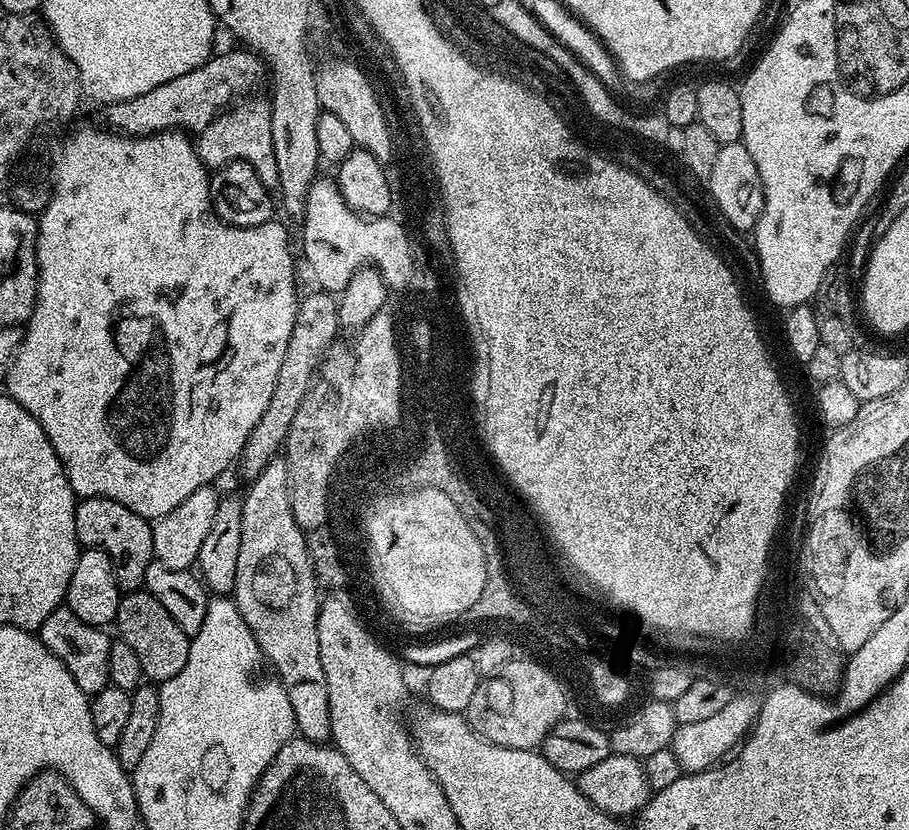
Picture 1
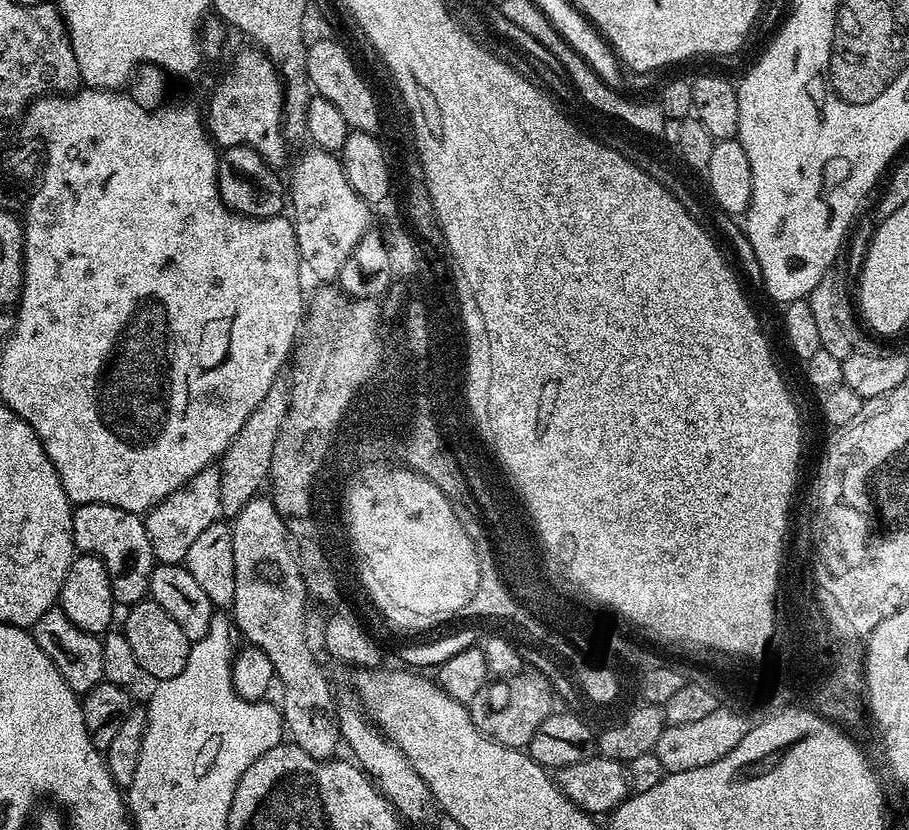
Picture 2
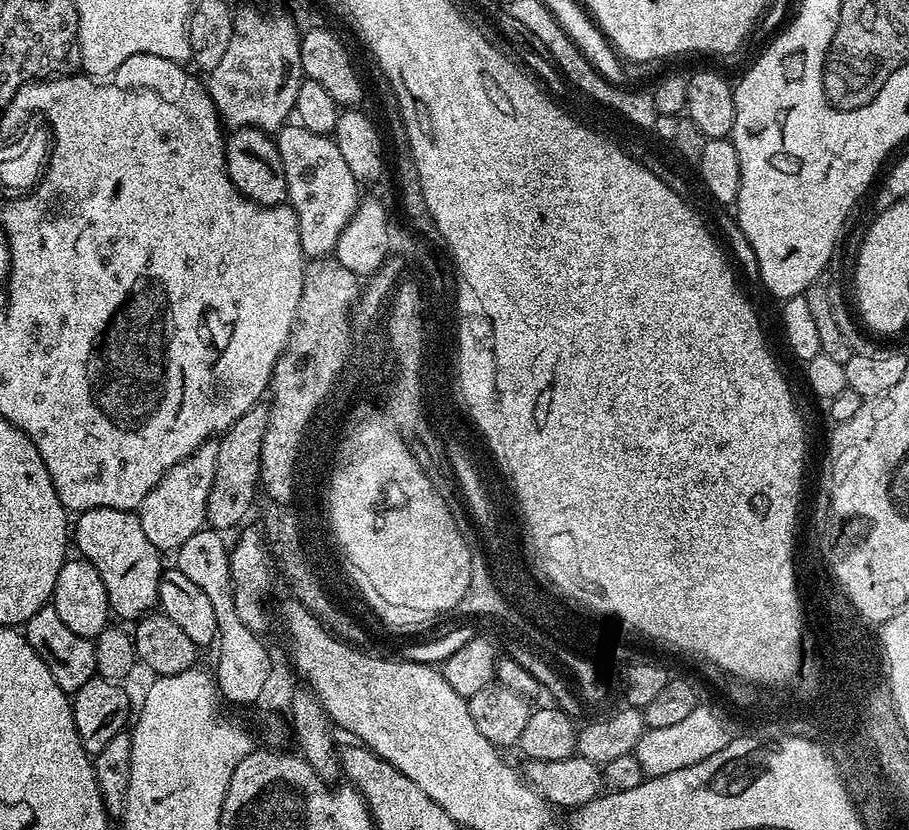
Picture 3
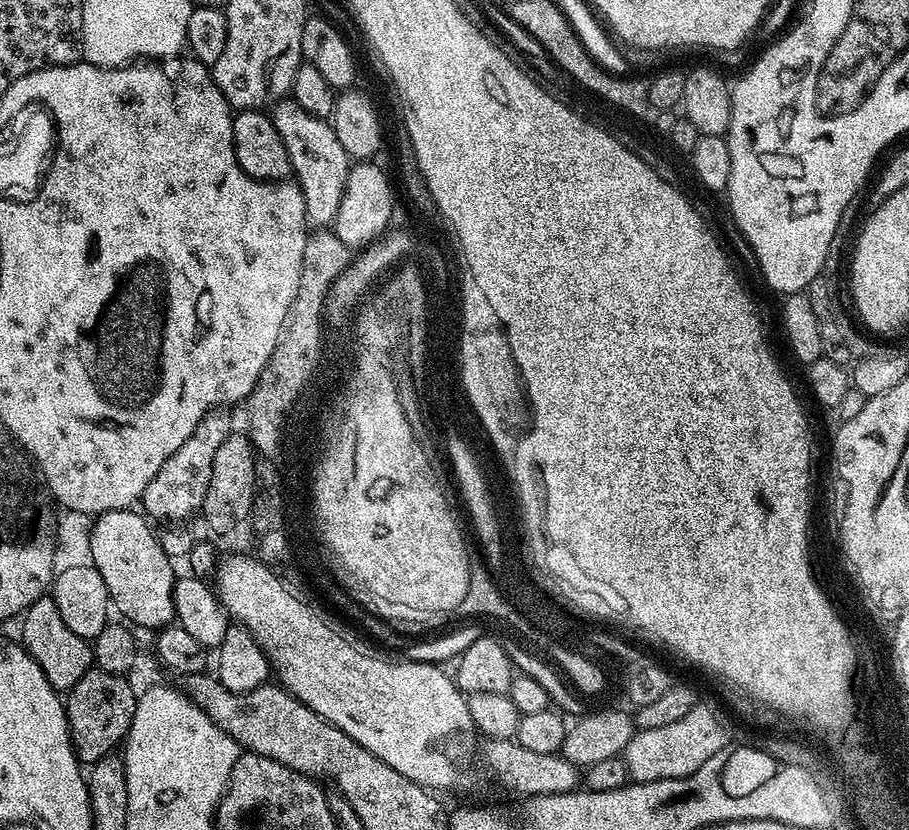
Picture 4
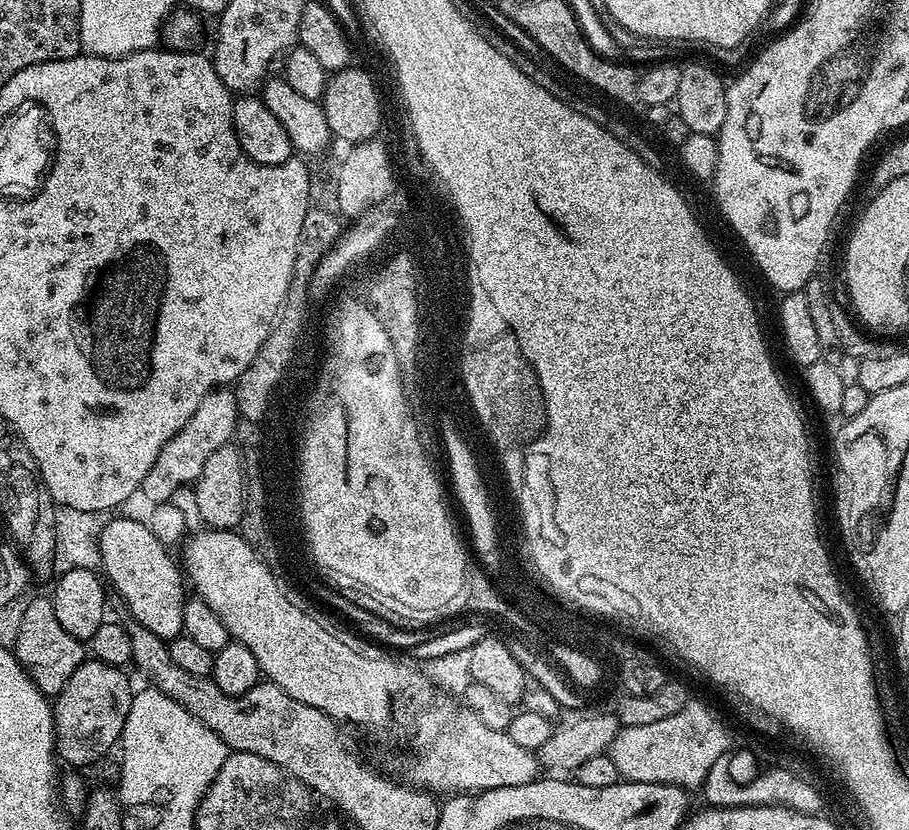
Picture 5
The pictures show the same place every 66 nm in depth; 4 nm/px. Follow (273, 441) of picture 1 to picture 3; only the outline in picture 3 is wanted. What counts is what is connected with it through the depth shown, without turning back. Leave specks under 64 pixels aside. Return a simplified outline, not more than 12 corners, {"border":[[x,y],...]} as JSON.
{"border":[[267,403],[219,437],[207,523],[239,529],[261,491]]}

